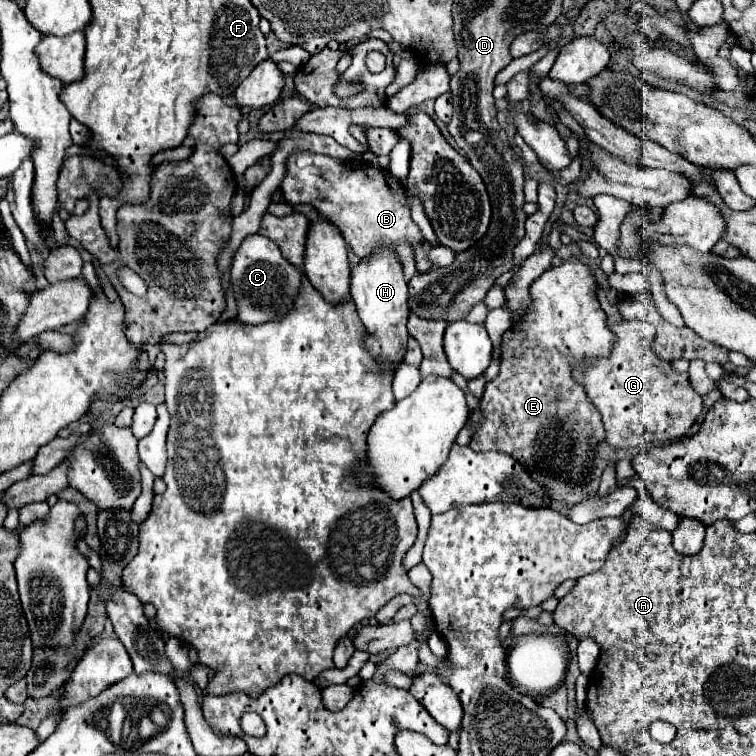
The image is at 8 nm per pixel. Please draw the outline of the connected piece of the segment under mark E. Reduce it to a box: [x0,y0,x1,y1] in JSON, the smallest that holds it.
[470,259,616,485]

